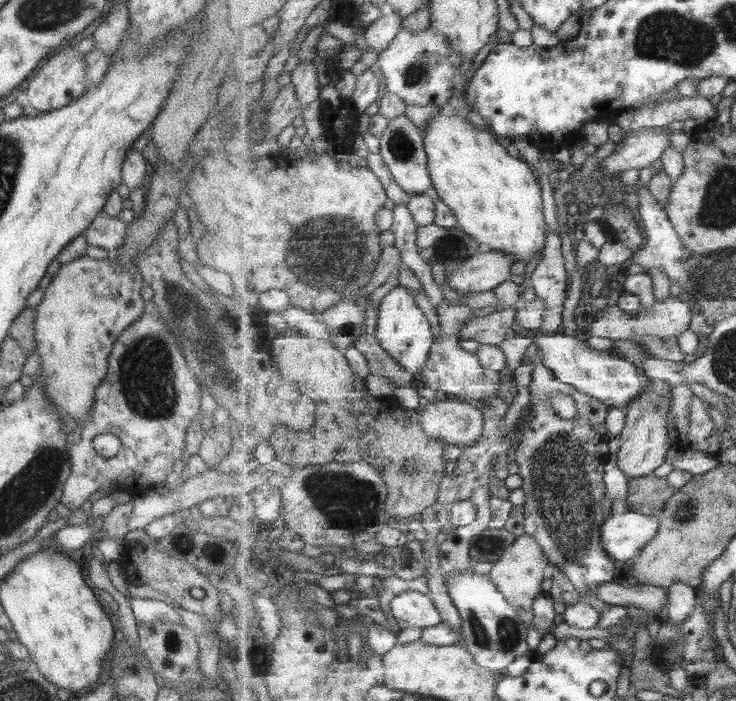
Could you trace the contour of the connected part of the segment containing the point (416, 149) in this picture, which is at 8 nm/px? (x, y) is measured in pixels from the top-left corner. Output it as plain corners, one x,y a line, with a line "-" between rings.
406,115
389,120
380,138
380,152
394,180
410,196
423,194
434,186
428,169
428,154
424,145
422,130

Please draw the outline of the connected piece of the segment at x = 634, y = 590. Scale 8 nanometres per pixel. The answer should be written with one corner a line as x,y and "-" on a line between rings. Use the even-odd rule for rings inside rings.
615,581
604,582
595,587
592,594
610,606
635,606
657,613
668,606
668,588
655,585
619,584

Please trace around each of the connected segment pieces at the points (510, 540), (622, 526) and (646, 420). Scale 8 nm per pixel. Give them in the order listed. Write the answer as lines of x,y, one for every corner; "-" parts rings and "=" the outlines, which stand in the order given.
487,529
473,537
470,542
472,561
497,562
503,557
506,549
516,541
517,537
505,529
=
629,511
625,514
607,514
602,524
602,543
603,549
615,560
636,560
645,548
646,544
649,544
653,537
657,534
660,527
660,521
651,520
649,516
640,512
=
648,377
650,387
639,394
625,409
626,425
621,433
618,451
618,465
629,478
649,476
666,462
672,443
669,443
669,411
671,410
671,387
660,378

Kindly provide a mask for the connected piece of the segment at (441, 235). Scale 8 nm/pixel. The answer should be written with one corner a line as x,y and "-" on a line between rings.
434,223
418,229
417,248
427,262
446,268
455,263
463,265
484,249
477,239
458,224
444,228

